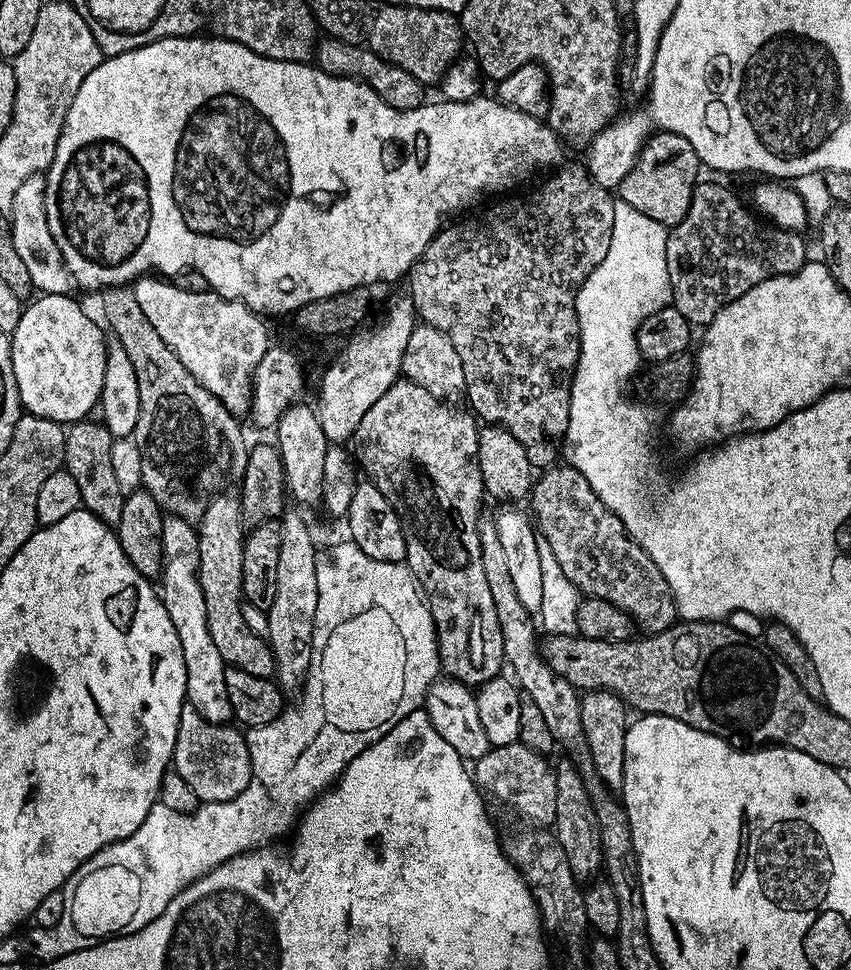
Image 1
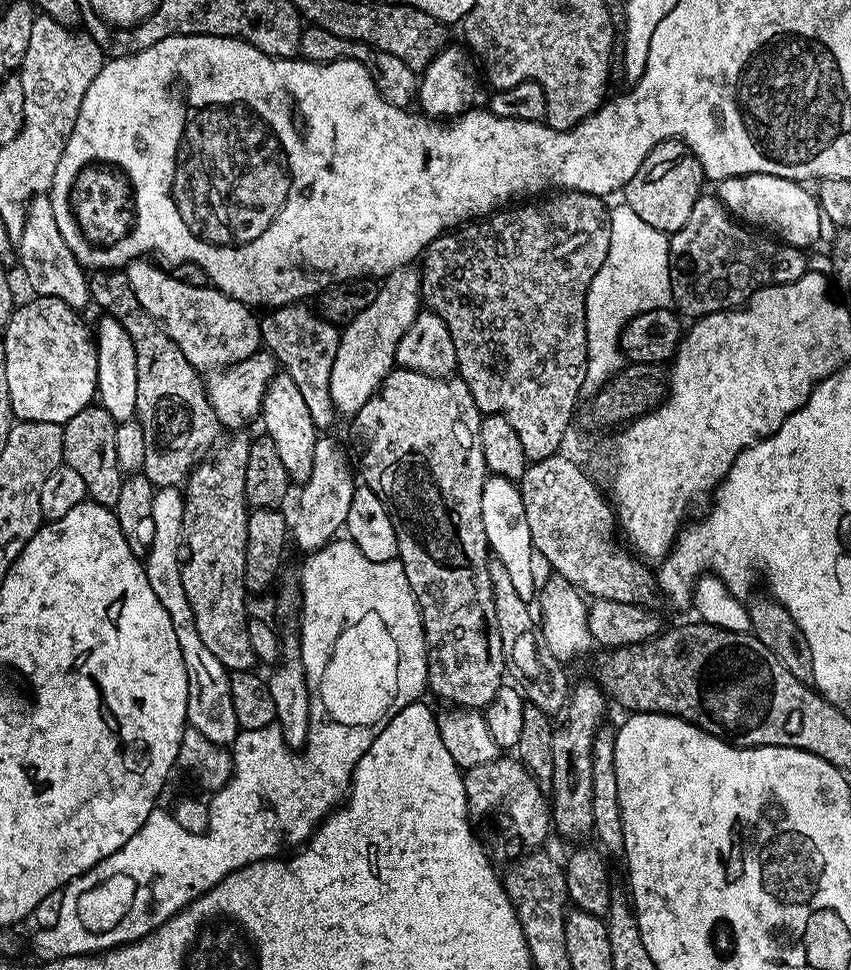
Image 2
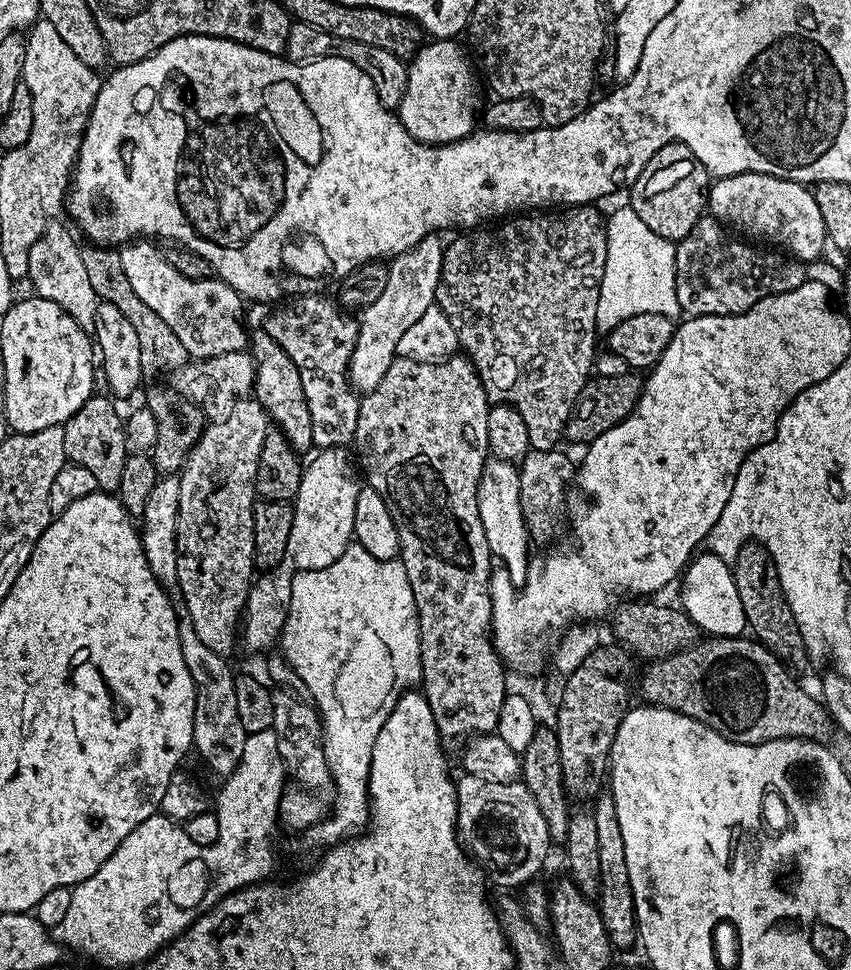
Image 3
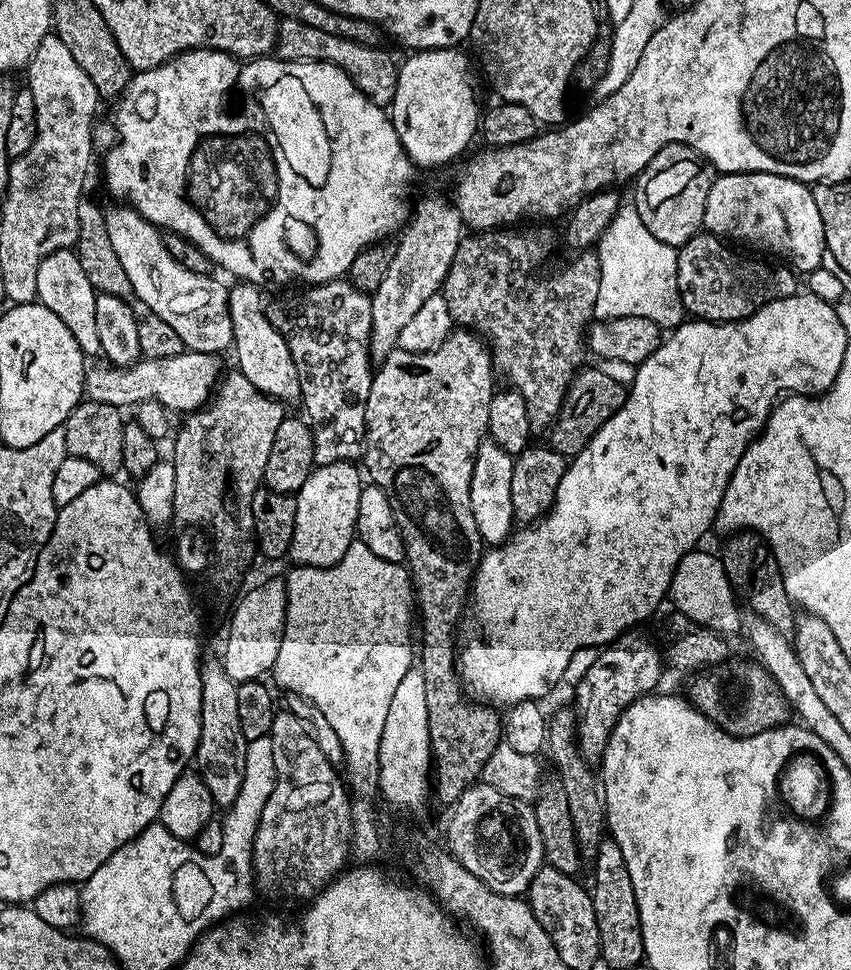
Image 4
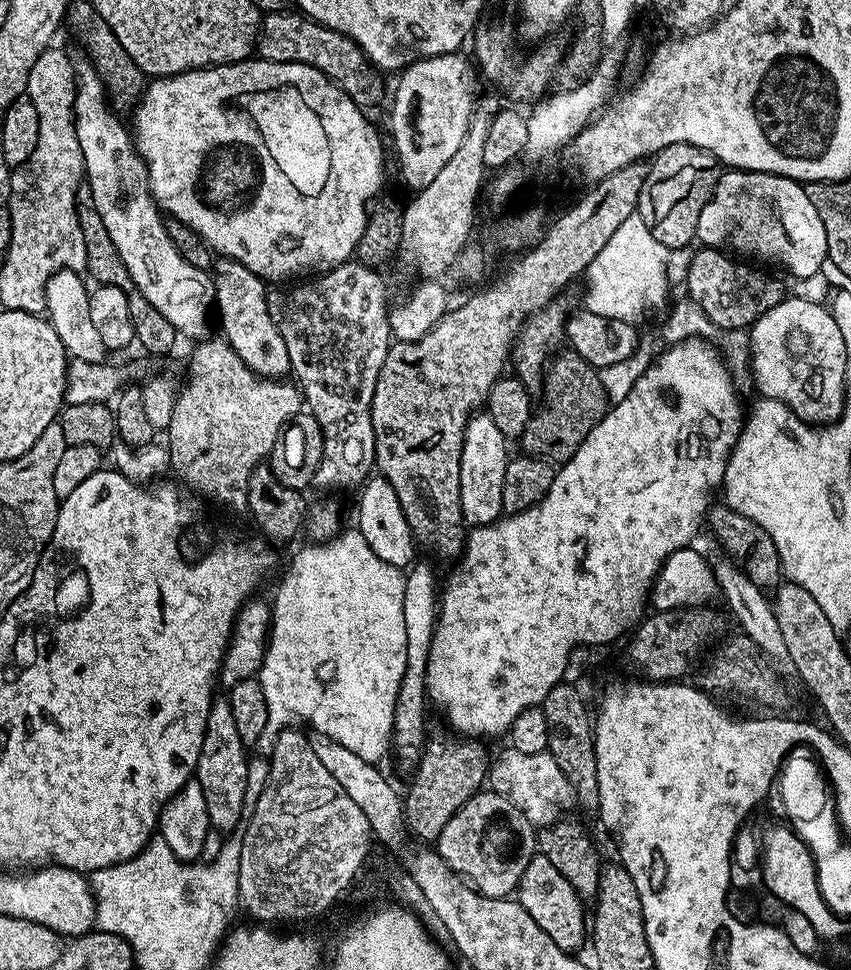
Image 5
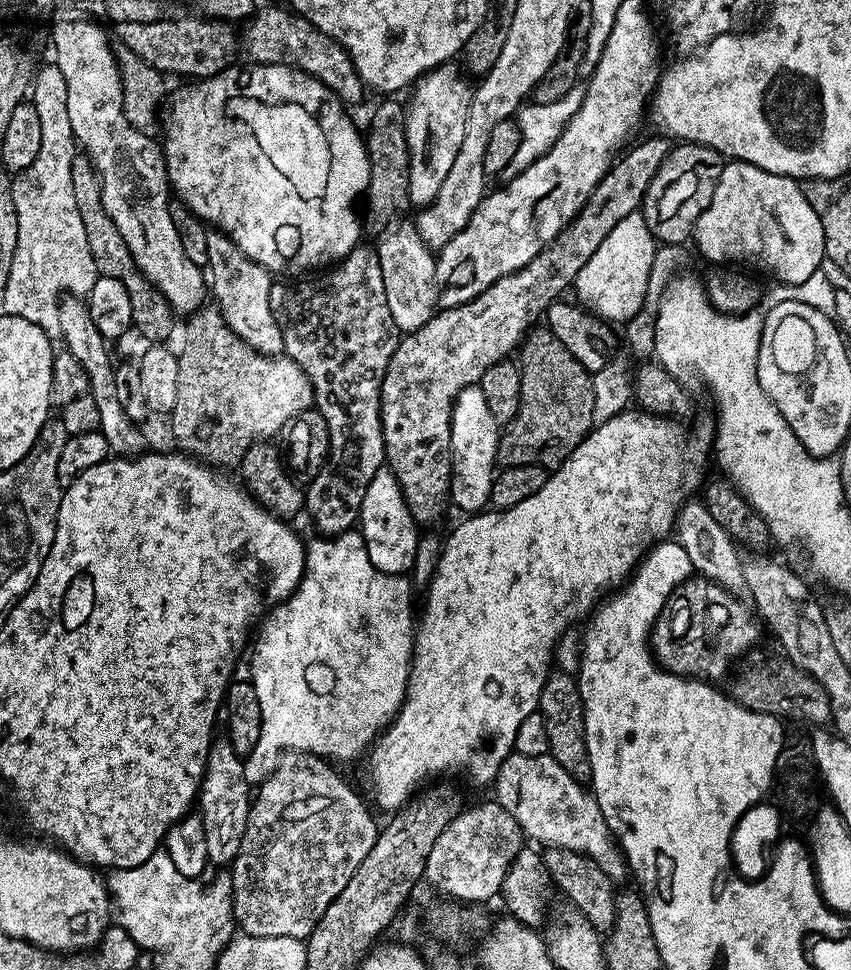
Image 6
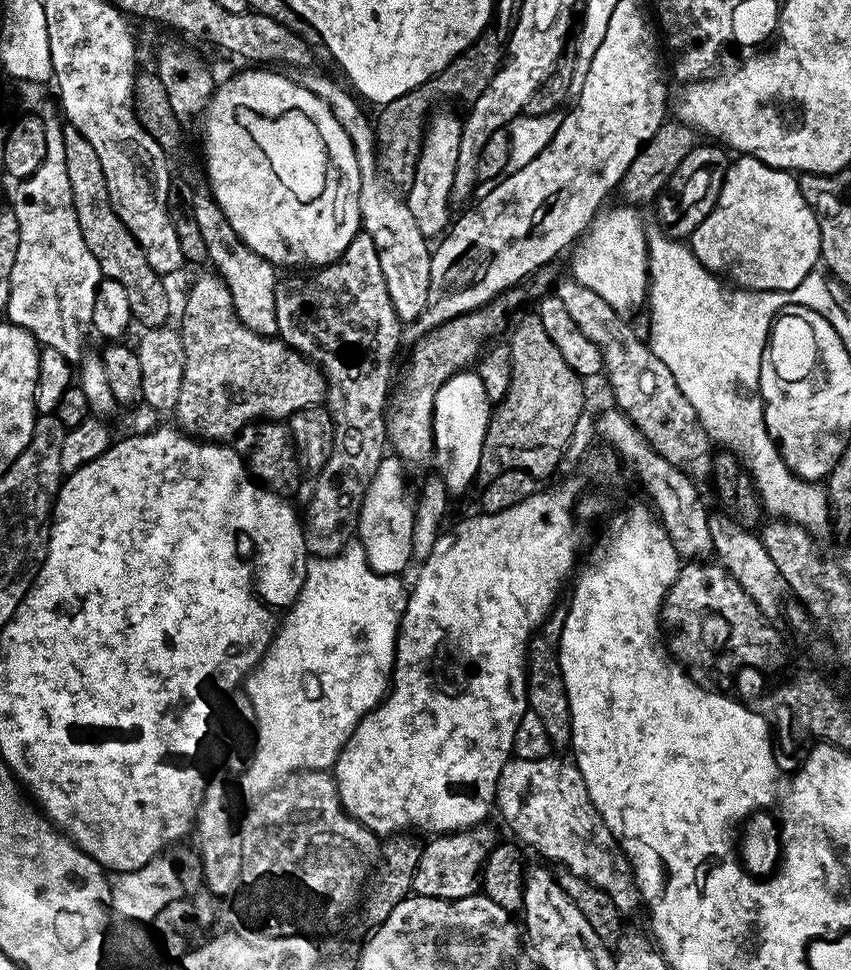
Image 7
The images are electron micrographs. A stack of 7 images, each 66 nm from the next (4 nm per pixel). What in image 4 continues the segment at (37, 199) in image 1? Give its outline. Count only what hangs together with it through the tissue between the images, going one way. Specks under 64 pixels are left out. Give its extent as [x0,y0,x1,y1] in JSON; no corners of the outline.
[36,248,100,358]

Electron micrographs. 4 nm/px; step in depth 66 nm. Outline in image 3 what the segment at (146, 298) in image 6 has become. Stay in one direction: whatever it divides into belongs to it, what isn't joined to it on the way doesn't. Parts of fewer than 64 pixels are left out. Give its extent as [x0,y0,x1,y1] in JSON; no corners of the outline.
[81,246,190,373]

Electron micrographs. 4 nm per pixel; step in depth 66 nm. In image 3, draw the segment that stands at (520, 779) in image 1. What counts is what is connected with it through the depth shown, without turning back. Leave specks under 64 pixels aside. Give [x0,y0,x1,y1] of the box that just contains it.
[455,774,554,890]

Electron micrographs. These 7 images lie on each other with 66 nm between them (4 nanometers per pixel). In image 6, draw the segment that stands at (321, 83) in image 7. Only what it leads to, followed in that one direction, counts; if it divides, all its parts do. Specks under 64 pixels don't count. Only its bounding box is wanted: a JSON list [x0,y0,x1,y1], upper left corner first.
[374,223,438,334]

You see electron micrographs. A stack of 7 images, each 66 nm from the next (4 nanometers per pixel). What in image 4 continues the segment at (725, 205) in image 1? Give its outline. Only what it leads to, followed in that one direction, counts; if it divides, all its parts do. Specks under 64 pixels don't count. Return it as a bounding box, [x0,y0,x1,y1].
[676,230,797,324]

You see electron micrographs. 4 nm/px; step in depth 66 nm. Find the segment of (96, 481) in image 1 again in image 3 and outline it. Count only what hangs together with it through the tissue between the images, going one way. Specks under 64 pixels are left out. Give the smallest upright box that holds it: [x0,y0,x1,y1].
[62,394,130,493]

